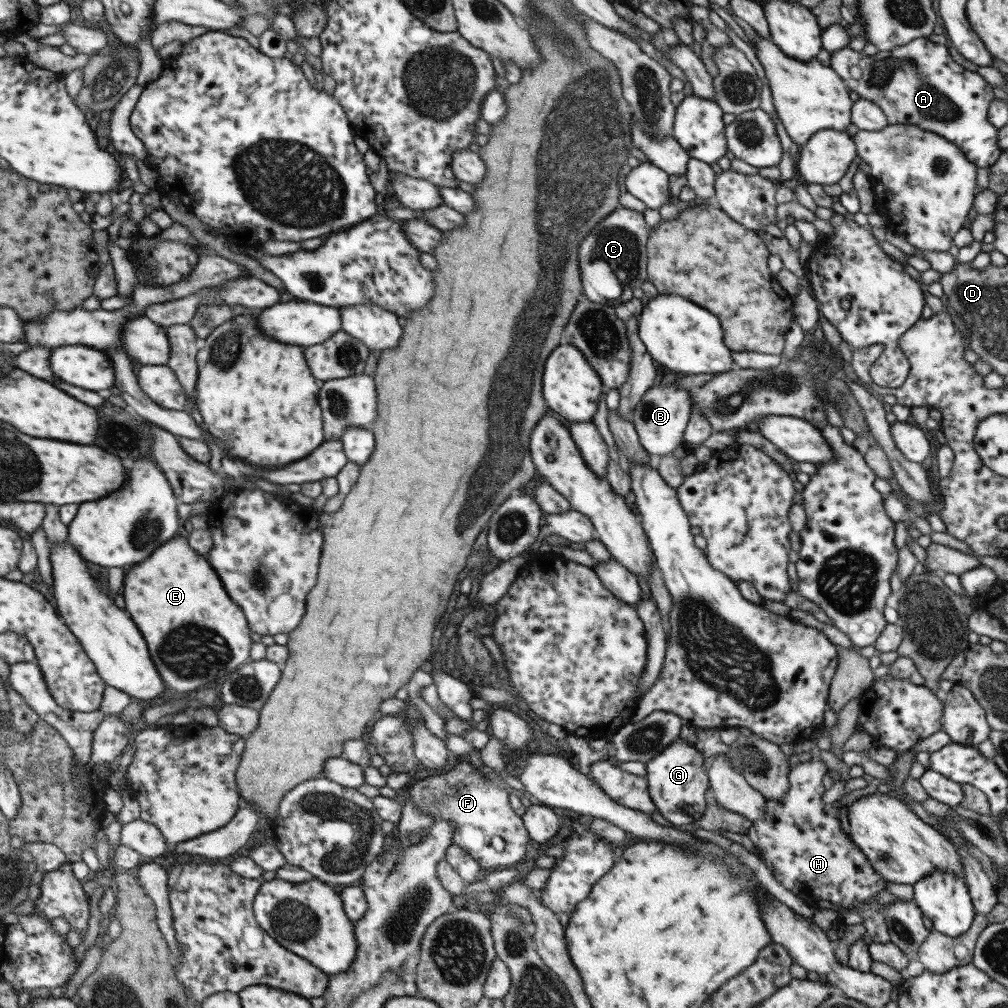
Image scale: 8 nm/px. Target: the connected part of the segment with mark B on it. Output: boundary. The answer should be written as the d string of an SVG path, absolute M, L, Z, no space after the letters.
M657 378L641 395L640 401L632 410L631 422L636 430L639 444L654 457L670 454L677 446L683 445L683 433L690 417L690 396L683 388L673 383L663 384Z

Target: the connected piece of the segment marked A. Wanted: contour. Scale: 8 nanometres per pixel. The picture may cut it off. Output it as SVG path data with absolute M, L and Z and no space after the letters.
M927 37L915 38L893 50L878 50L873 56L867 56L862 51L853 51L847 46L830 53L829 67L841 78L848 91L853 91L860 99L875 104L883 112L887 125L917 126L921 130L933 132L943 140L955 144L979 168L988 168L1000 155L997 129L987 122L987 108L994 100L992 87L975 72L961 68L949 55L945 45L935 44Z

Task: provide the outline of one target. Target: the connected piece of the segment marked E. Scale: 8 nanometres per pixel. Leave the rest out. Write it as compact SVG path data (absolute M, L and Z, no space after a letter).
M184 531L163 543L163 546L157 546L149 558L129 570L121 588L125 613L139 629L146 642L149 658L166 689L175 692L198 690L222 676L229 675L249 658L253 642L249 637L250 630L244 615L227 596L219 577L211 569L205 556L197 555L187 545Z

